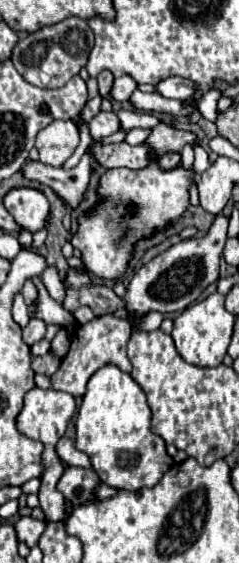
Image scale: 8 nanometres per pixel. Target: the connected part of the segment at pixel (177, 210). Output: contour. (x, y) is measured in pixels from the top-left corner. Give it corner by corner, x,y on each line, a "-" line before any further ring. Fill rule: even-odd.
159,123
151,129
147,139
143,141
149,147
149,165
143,169
107,169
99,177
97,193
101,201
81,213
77,233
71,237
75,249
81,251
81,261
87,271
103,281
117,281
127,273
127,267
135,253
135,243
141,239
153,237
157,231
167,229
177,223
183,213
189,209
189,187
195,183
195,171
185,169
183,163
177,163
175,169
163,169
159,159
163,155
181,153
185,145
197,145
197,135
185,129
177,129
167,123

